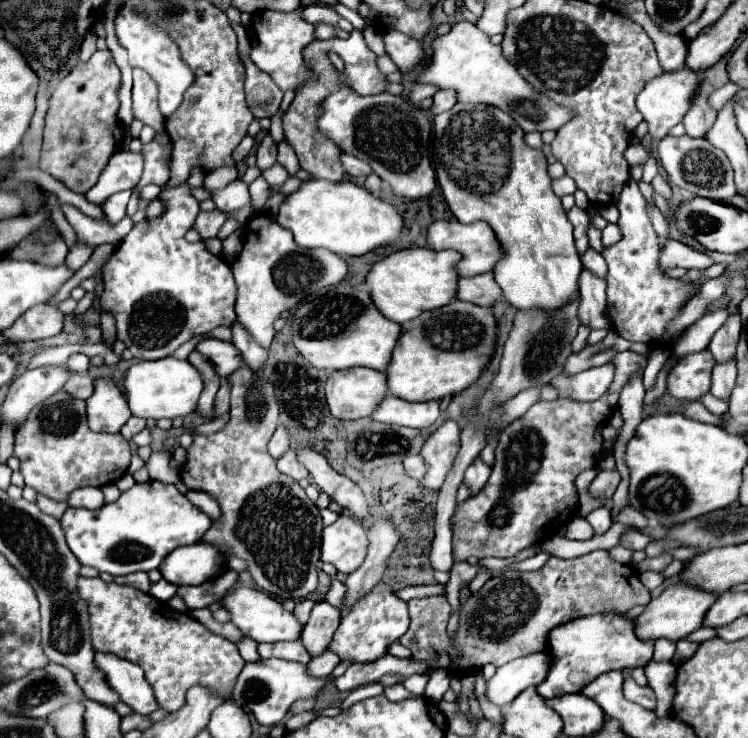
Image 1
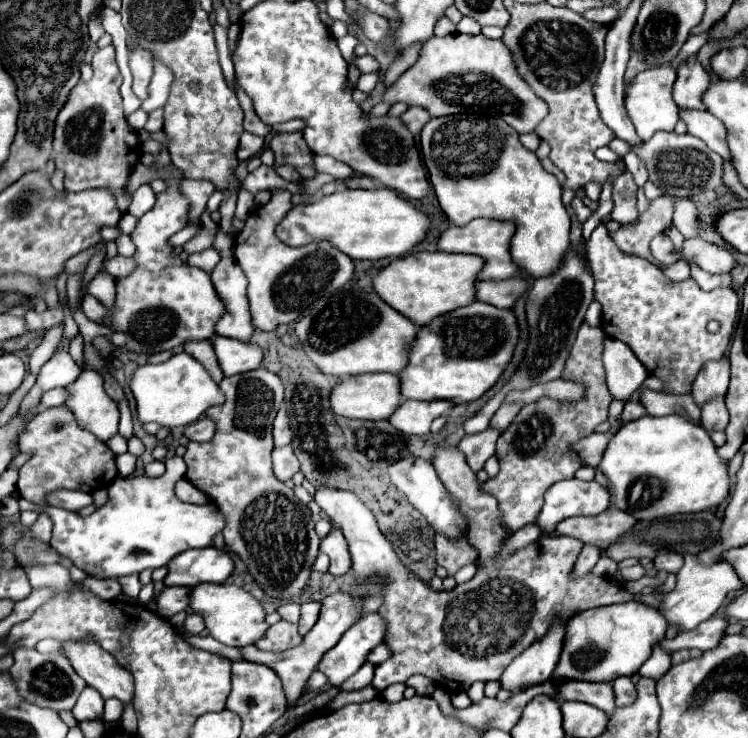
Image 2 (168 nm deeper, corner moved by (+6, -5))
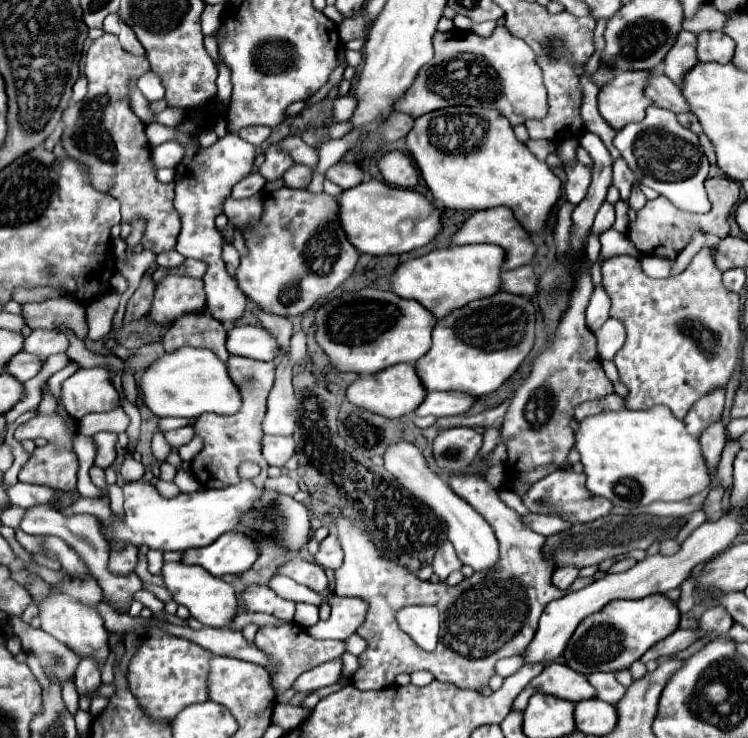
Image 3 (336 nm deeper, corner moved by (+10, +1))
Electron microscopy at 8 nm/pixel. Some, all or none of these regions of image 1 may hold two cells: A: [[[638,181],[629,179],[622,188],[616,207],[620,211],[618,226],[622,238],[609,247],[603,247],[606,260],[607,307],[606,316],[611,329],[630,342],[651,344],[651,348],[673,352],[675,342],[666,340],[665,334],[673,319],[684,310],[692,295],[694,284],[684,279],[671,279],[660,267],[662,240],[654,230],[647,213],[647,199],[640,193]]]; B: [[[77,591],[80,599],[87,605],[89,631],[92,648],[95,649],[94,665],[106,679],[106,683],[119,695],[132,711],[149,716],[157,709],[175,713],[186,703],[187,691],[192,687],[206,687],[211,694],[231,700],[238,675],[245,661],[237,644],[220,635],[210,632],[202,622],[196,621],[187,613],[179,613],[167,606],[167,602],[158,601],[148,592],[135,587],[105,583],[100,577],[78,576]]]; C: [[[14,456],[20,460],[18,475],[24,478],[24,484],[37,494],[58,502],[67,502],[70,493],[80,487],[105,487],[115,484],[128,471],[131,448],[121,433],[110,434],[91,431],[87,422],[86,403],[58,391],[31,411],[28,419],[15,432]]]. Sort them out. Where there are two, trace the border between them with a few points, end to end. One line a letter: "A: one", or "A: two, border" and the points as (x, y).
A: one
B: two, border (95, 651), (113, 652), (135, 662), (143, 671), (159, 707)
C: one

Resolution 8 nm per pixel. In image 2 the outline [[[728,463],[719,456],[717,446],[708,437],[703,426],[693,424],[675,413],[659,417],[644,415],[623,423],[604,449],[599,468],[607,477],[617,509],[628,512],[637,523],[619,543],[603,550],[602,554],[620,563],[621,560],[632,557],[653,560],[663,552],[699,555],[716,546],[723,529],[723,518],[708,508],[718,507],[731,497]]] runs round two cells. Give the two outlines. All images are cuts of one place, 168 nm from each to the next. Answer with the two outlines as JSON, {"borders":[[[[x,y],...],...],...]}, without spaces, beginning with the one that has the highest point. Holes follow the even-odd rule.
{"borders":[[[[673,413],[659,417],[644,415],[623,423],[604,449],[599,468],[607,477],[617,509],[628,512],[636,521],[650,521],[660,517],[703,512],[729,499],[728,463],[719,456],[717,446],[703,426]]],[[[712,510],[660,517],[650,521],[637,521],[630,533],[619,540],[619,543],[603,550],[602,554],[617,560],[618,563],[632,557],[638,559],[647,557],[653,560],[655,556],[663,552],[699,555],[718,544],[721,529],[723,529],[723,518]]]]}

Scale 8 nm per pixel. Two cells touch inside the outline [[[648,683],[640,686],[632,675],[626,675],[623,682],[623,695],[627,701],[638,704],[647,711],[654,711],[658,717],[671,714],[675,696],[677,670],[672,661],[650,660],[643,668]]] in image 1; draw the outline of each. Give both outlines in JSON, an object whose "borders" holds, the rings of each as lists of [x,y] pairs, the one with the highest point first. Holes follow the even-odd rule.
{"borders":[[[[650,660],[643,668],[648,680],[648,686],[654,690],[657,705],[655,715],[666,717],[671,714],[675,696],[675,679],[677,670],[672,661]]],[[[631,674],[626,675],[624,679],[623,695],[627,701],[638,704],[647,711],[654,711],[657,705],[654,690],[648,684],[646,686],[638,685]]]]}

